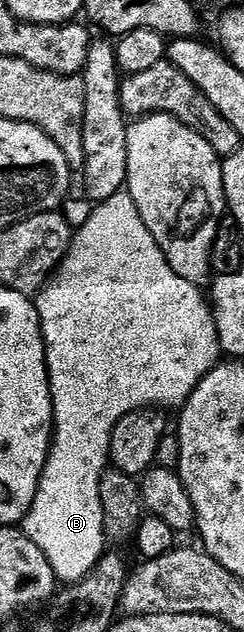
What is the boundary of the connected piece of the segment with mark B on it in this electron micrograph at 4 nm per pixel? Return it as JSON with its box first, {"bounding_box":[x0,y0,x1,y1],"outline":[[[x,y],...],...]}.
{"bounding_box":[23,190,223,585],"outline":[[[122,190],[116,192],[111,198],[100,201],[81,228],[74,231],[73,240],[69,243],[69,249],[65,252],[64,258],[57,265],[53,275],[46,280],[45,287],[35,297],[37,317],[41,323],[41,336],[45,339],[45,364],[49,367],[49,389],[53,395],[53,442],[49,445],[49,457],[45,463],[37,493],[31,502],[29,513],[25,515],[23,531],[27,538],[31,538],[31,542],[35,542],[35,546],[39,546],[39,550],[43,550],[43,554],[47,554],[47,562],[51,562],[51,570],[55,570],[57,579],[62,585],[76,584],[83,579],[93,569],[95,562],[99,562],[99,558],[107,551],[99,482],[110,463],[111,434],[117,423],[127,414],[140,408],[180,409],[189,401],[199,382],[203,382],[205,375],[216,368],[222,359],[223,353],[219,346],[217,327],[213,321],[213,310],[206,293],[204,296],[201,291],[198,285],[187,282],[187,278],[179,278],[179,274],[171,270],[163,250],[155,242],[155,238],[151,238],[151,230],[147,230],[143,218],[139,218],[139,206],[135,206],[128,191]]]}

